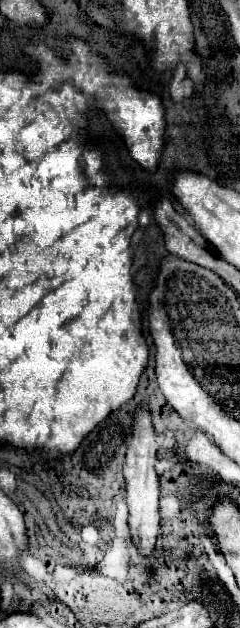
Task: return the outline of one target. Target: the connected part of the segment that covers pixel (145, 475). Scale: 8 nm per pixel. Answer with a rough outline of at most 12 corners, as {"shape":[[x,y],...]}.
{"shape":[[147,408],[135,412],[125,482],[133,546],[155,554],[157,444]]}

